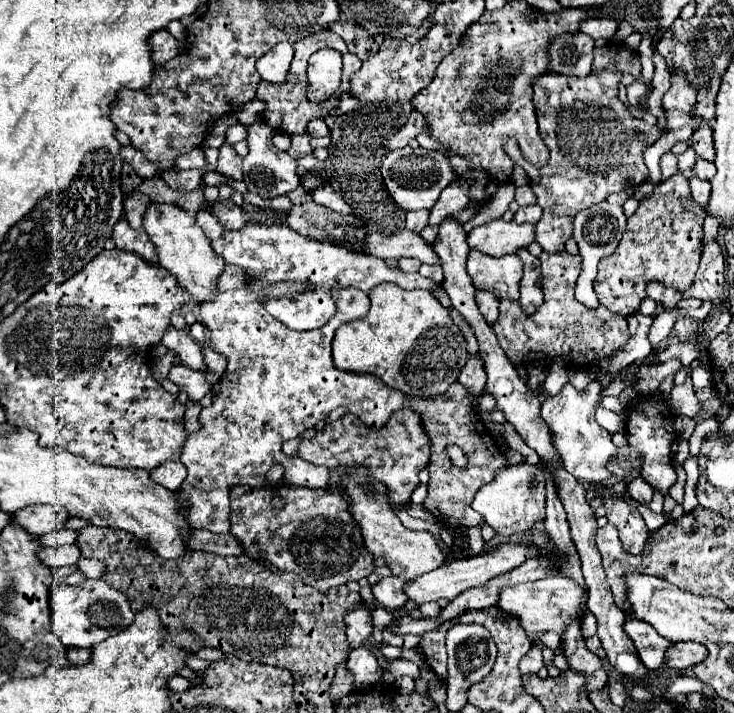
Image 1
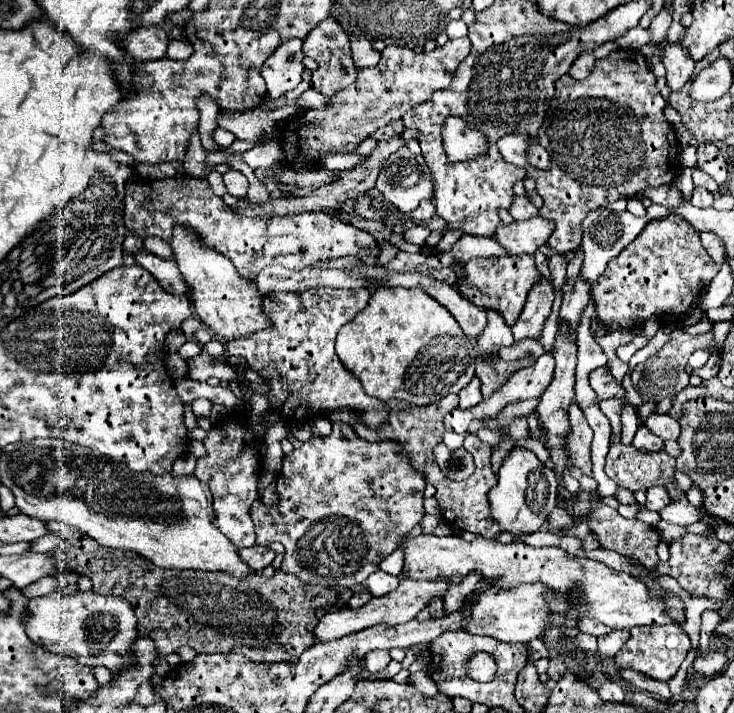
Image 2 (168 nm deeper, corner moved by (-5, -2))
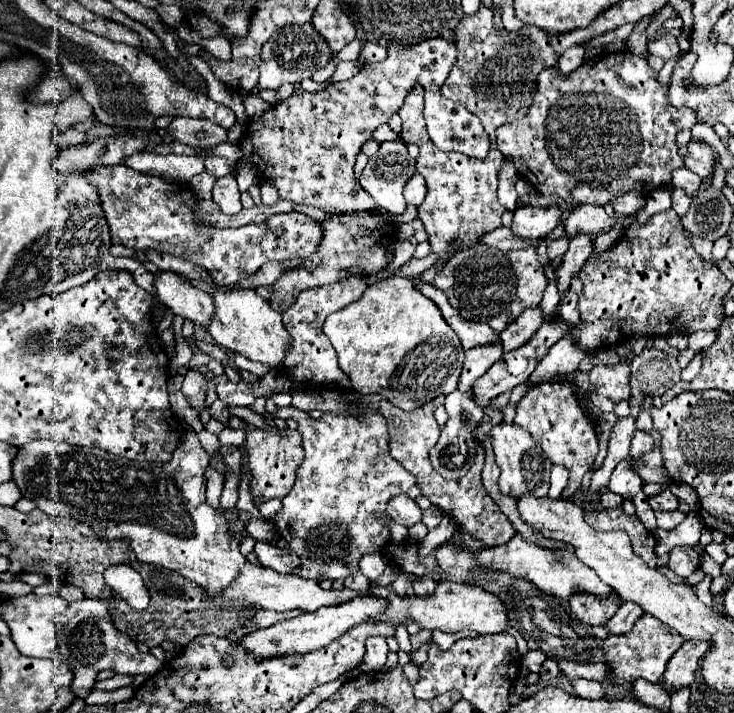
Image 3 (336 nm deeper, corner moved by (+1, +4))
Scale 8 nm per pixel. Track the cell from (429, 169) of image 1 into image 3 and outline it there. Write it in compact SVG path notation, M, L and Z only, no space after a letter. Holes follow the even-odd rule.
M402 139L396 141L386 141L380 145L378 153L374 153L368 161L368 165L364 167L364 171L360 173L360 185L366 193L372 195L372 199L376 201L378 209L390 213L390 215L400 215L406 209L406 201L402 195L404 183L414 175L416 167L414 167L414 159L408 155L406 145L402 143Z

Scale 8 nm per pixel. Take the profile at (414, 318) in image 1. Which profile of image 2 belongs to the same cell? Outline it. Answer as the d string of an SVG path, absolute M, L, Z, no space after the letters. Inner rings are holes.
M374 289L370 303L358 313L350 323L346 323L336 337L336 355L342 365L360 379L364 391L372 397L388 401L392 397L406 401L410 405L428 405L440 401L450 393L460 393L460 389L474 377L474 345L462 333L456 319L438 305L428 293L420 289Z

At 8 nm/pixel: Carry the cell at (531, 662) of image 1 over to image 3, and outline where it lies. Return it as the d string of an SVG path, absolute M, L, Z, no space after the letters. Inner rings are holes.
M528 651L528 655L524 657L524 667L530 673L540 673L540 667L542 667L544 661L546 661L544 653L540 653L540 651Z

